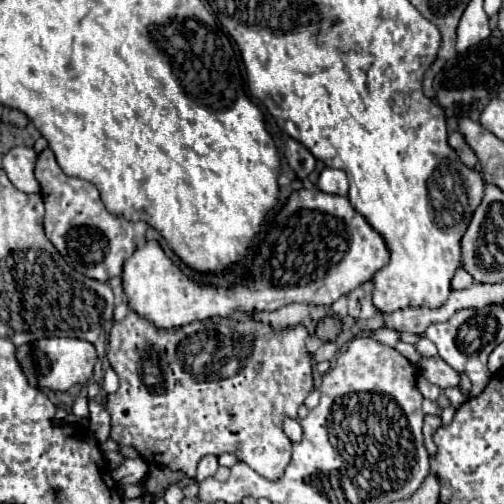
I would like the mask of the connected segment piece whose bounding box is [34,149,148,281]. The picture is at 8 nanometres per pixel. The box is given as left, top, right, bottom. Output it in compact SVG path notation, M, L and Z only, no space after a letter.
M44 149L38 155L34 173L42 187L42 199L46 205L46 237L54 243L66 263L72 265L78 273L96 281L108 281L110 277L118 277L122 273L124 261L134 253L138 243L144 241L148 225L142 221L132 223L122 217L110 215L104 209L98 189L90 181L66 177L50 149Z

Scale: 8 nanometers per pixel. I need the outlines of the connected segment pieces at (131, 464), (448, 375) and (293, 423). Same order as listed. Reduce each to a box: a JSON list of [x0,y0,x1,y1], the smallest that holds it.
[[114,457,148,485],[416,357,460,389],[284,419,302,443]]

